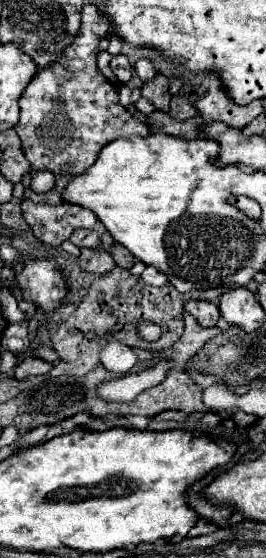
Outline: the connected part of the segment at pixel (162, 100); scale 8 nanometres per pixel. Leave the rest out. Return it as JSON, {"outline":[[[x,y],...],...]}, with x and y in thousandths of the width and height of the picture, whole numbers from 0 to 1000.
{"outline":[[[586,133],[571,143],[541,147],[534,172],[549,172],[594,197],[632,197],[639,165],[632,165],[632,140],[617,133]]]}

